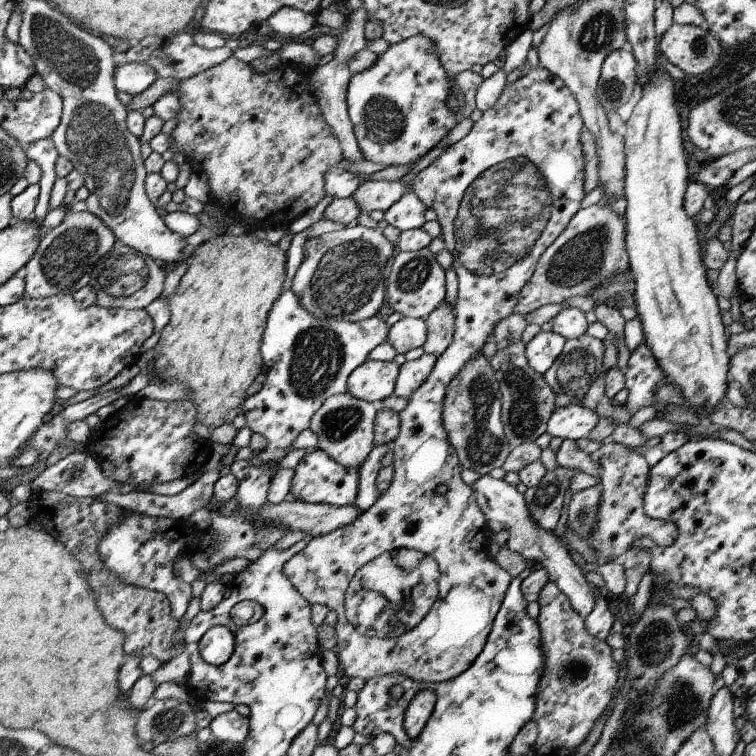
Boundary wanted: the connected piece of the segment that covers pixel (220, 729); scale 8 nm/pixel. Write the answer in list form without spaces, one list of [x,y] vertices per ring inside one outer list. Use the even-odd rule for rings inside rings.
[[[236,709],[212,718],[209,727],[212,731],[212,739],[219,743],[235,744],[237,747],[244,744],[250,732],[248,717],[240,715]]]

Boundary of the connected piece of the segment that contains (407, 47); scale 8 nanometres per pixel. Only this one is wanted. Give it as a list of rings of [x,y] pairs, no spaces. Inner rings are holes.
[[[414,35],[398,44],[390,45],[384,53],[378,55],[370,68],[353,74],[347,84],[348,115],[365,163],[369,168],[406,164],[412,166],[414,162],[430,153],[440,140],[444,140],[444,136],[448,136],[456,124],[461,123],[464,118],[469,118],[476,109],[476,90],[484,80],[480,73],[471,69],[459,72],[455,77],[449,77],[437,55],[436,44],[424,35]],[[451,84],[457,85],[465,96],[465,105],[458,112],[453,112],[447,106],[446,98]]]

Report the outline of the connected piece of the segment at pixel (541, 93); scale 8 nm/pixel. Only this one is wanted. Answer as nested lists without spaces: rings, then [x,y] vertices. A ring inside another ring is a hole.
[[[540,64],[531,68],[525,75],[518,78],[513,83],[506,83],[499,100],[494,106],[482,112],[481,119],[473,122],[472,130],[462,138],[459,142],[449,146],[446,152],[442,152],[428,168],[424,168],[422,172],[416,174],[416,178],[412,180],[411,191],[416,194],[419,200],[424,202],[426,209],[436,211],[438,222],[442,227],[441,238],[444,240],[448,250],[454,253],[452,264],[458,275],[458,296],[456,299],[455,311],[455,332],[450,347],[437,358],[436,364],[428,379],[412,394],[408,399],[408,406],[400,412],[400,432],[399,437],[394,440],[394,448],[391,452],[394,454],[394,480],[388,488],[388,492],[382,494],[376,504],[369,510],[366,510],[362,516],[358,516],[358,520],[354,520],[352,524],[338,528],[333,532],[322,534],[322,536],[314,536],[308,539],[308,544],[304,550],[292,556],[290,560],[286,560],[283,567],[283,574],[288,578],[289,582],[308,600],[310,604],[321,604],[329,606],[331,610],[338,613],[338,622],[334,628],[336,629],[336,644],[334,651],[338,654],[340,660],[340,668],[348,678],[363,678],[368,681],[376,677],[385,676],[386,674],[402,674],[410,680],[416,682],[446,682],[452,680],[456,676],[460,676],[462,672],[466,672],[468,668],[474,664],[474,660],[478,658],[480,652],[486,645],[490,630],[497,613],[500,611],[502,600],[512,583],[513,578],[510,574],[500,568],[496,561],[489,556],[489,544],[492,531],[488,527],[488,520],[484,512],[478,507],[477,500],[472,492],[472,488],[463,482],[463,467],[460,465],[455,449],[450,445],[447,438],[444,424],[442,424],[442,406],[444,406],[444,398],[446,398],[446,388],[450,386],[452,378],[462,372],[466,368],[466,364],[470,360],[476,358],[476,354],[482,354],[483,347],[487,337],[494,334],[496,324],[500,324],[500,320],[514,314],[514,308],[518,304],[518,294],[522,288],[528,284],[528,280],[534,275],[536,264],[540,260],[540,256],[548,250],[548,248],[560,237],[564,228],[568,226],[570,220],[576,216],[576,212],[581,210],[581,202],[586,196],[586,188],[584,188],[584,150],[580,142],[582,135],[583,120],[579,114],[578,102],[570,93],[566,84],[558,77],[542,68]],[[438,486],[446,486],[446,494],[436,494]],[[460,584],[474,584],[478,592],[474,592],[474,596],[466,596],[464,600],[470,604],[470,610],[462,610],[466,614],[452,618],[452,616],[444,616],[442,612],[446,608],[438,606],[438,600],[446,600],[446,596],[450,594],[450,590],[454,586]]]

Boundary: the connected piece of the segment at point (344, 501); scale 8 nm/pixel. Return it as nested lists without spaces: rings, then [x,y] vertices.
[[[320,448],[312,449],[296,464],[294,478],[290,493],[293,500],[313,504],[330,504],[333,506],[349,506],[355,504],[358,496],[358,482],[360,482],[359,468],[346,468],[332,460],[324,450]]]

